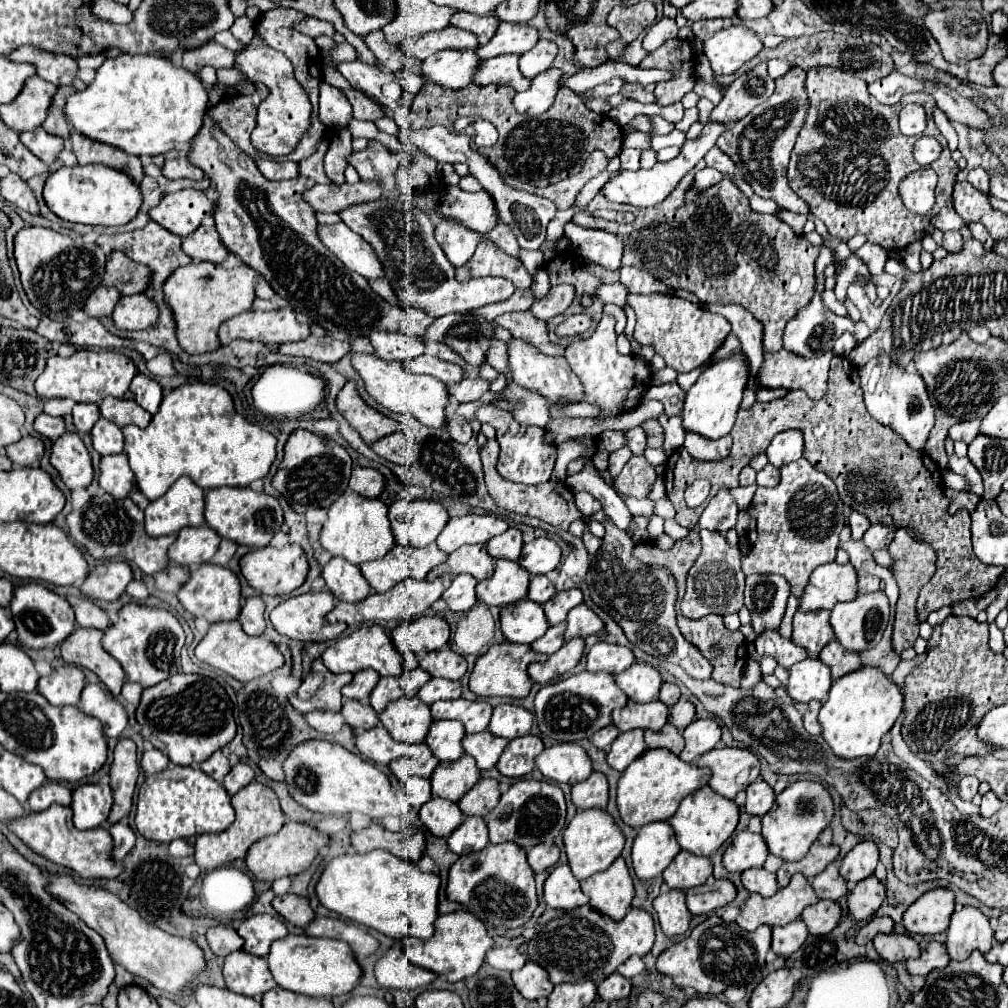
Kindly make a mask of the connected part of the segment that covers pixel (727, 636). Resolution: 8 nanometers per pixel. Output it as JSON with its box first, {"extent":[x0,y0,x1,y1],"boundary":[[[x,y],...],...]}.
{"extent":[677,615,747,687],"boundary":[[[707,615],[707,617],[697,619],[697,621],[687,619],[687,617],[677,617],[677,623],[679,623],[683,637],[689,643],[693,643],[709,663],[713,663],[713,675],[711,677],[715,681],[725,683],[725,685],[739,687],[741,671],[747,663],[747,647],[745,647],[745,639],[743,639],[741,631],[727,631],[721,615]]]}

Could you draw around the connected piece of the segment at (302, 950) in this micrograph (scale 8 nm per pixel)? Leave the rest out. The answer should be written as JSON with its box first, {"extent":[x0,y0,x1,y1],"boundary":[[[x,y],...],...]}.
{"extent":[267,935,361,997],"boundary":[[[287,935],[285,939],[275,941],[271,945],[267,963],[275,977],[275,983],[281,989],[309,997],[345,995],[353,991],[361,981],[361,967],[355,961],[349,943],[339,939],[313,939],[309,935]]]}

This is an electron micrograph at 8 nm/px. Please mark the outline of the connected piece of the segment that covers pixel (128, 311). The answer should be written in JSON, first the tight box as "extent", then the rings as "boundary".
{"extent":[111,293,157,331],"boundary":[[[145,293],[121,297],[113,309],[111,319],[117,329],[125,331],[147,329],[149,325],[153,325],[153,321],[157,321],[157,307]]]}

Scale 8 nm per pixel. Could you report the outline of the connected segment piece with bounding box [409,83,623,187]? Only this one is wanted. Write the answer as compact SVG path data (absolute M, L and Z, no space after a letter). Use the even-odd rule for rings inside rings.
M423 85L413 99L409 111L409 125L413 129L443 125L449 129L457 117L463 115L481 115L489 119L497 131L499 139L489 149L489 161L499 169L509 173L511 177L547 187L551 183L563 181L571 175L577 175L585 163L585 159L593 151L603 151L607 159L613 159L621 151L623 133L621 127L605 115L597 115L585 107L585 103L567 87L559 89L555 103L543 117L519 115L513 109L515 91L503 85L467 85L465 89L441 89L439 85ZM543 119L543 121L541 121Z

